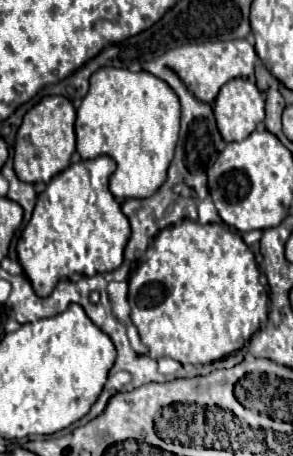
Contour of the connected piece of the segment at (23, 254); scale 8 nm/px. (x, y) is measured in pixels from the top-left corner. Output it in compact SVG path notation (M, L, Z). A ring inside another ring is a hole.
M97 156L91 160L79 160L71 164L67 170L57 174L45 188L43 194L37 196L35 212L29 224L25 226L21 240L17 242L17 254L19 262L27 274L27 278L33 284L33 290L37 296L45 298L51 294L55 284L71 274L83 274L83 276L95 276L99 272L111 272L121 266L123 252L127 246L127 240L131 236L131 226L127 216L123 216L121 204L117 198L109 192L109 178L115 172L117 164L109 156Z

